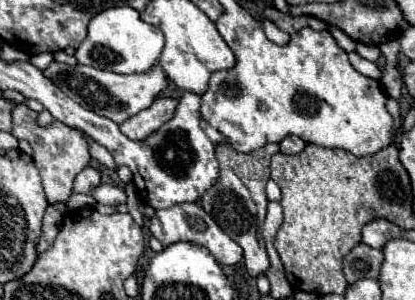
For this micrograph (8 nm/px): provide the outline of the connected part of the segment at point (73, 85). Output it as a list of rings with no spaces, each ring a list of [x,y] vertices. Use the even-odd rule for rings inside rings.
[[[53,61],[47,69],[43,69],[43,75],[53,79],[53,83],[57,83],[57,87],[61,87],[61,91],[69,95],[75,103],[83,105],[85,109],[95,111],[97,115],[109,117],[115,123],[123,123],[127,117],[139,113],[141,109],[147,109],[153,103],[153,99],[167,87],[165,73],[157,67],[139,75],[119,75],[119,73],[105,71],[105,69]]]

